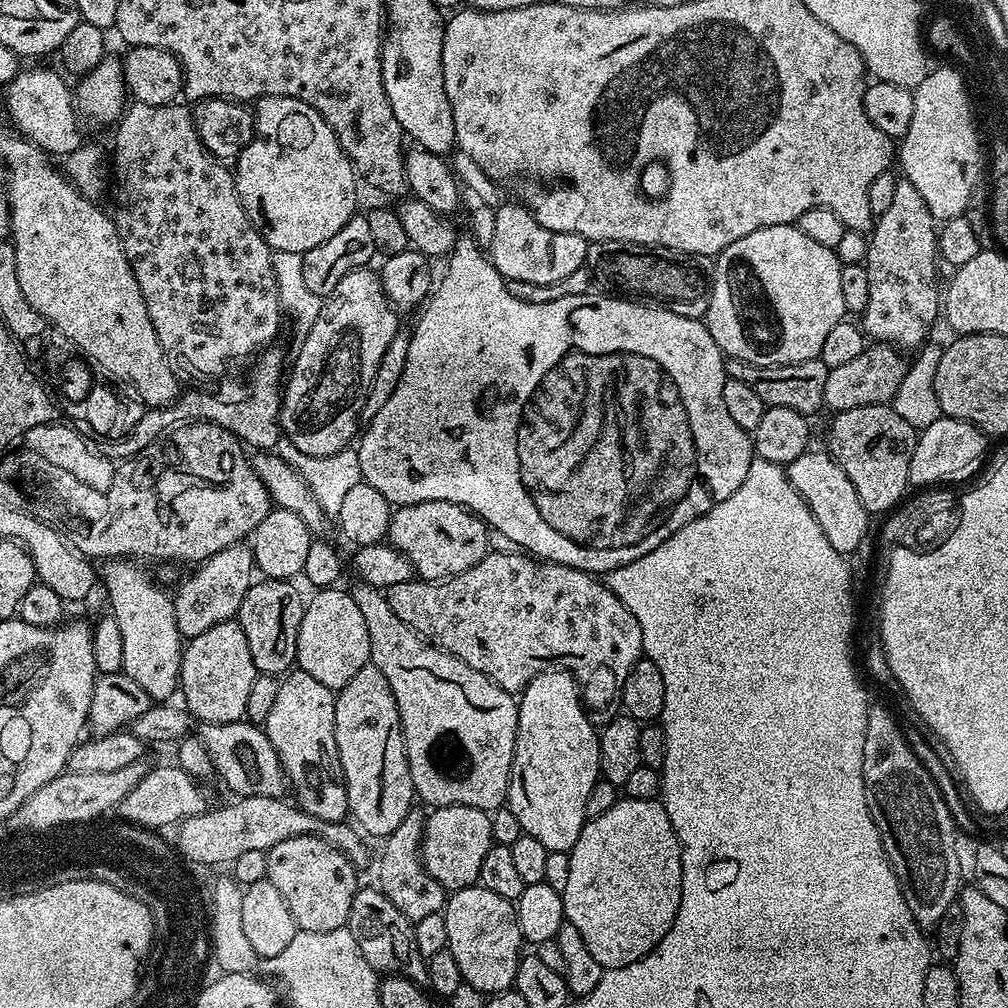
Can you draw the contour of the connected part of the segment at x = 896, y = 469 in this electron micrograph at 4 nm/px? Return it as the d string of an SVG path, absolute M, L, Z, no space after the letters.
M888 404L858 406L854 410L835 413L828 428L826 450L846 470L854 490L869 514L887 514L909 495L910 458L918 430Z

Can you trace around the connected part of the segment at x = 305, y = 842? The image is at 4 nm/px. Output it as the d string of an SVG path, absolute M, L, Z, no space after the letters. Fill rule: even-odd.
M295 836L286 838L286 842L278 842L278 846L269 848L267 879L278 886L282 898L286 898L286 906L290 906L290 914L294 918L297 929L302 932L325 932L345 927L350 914L350 906L354 894L358 891L356 876L358 870L334 846L327 844L320 836Z

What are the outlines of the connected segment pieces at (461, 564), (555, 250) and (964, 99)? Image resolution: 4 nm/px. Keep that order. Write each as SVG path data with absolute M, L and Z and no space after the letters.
M427 500L417 504L401 504L392 513L387 533L387 543L403 554L410 563L412 571L421 580L446 580L473 568L488 555L490 529L479 516L469 512L460 504L451 504L445 500Z
M501 203L496 211L494 236L490 245L492 265L505 281L534 282L535 284L564 284L588 259L589 241L577 232L546 230L527 207Z
M933 67L914 89L914 118L910 118L910 130L906 130L898 144L899 171L903 179L910 181L914 190L922 194L922 202L926 202L937 222L963 216L970 190L982 180L980 136L972 117L973 99L969 95L965 73L959 67L951 67Z

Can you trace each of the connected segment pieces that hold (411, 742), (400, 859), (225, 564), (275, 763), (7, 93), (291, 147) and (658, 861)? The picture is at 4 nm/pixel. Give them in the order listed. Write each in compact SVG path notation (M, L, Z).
M359 582L353 584L350 591L354 603L366 621L366 630L370 630L370 663L386 674L398 706L413 793L432 808L474 806L491 814L497 808L505 807L518 734L517 697L490 682L486 674L478 674L478 670L466 666L466 662L427 643L423 636L406 626L398 614L394 614L381 589Z
M414 806L402 818L402 826L389 836L383 837L384 849L380 852L380 881L378 887L406 918L413 922L427 918L429 914L441 911L446 903L446 889L424 868L420 856L420 843L424 840L424 821L426 812L423 807Z
M244 542L231 544L226 550L203 561L197 568L200 569L193 576L188 576L181 582L172 601L174 618L178 622L181 637L184 638L206 634L210 626L218 626L233 619L239 613L242 598L246 598L246 590L254 583L252 549Z
M247 719L235 720L229 724L195 725L194 735L206 746L206 750L216 761L216 776L224 779L224 784L233 793L233 797L241 796L279 796L286 792L286 777L274 746L270 746L270 738L264 733L259 723L251 723Z
M25 67L7 84L3 92L4 104L8 107L9 118L7 117L7 119L11 121L15 131L19 135L31 140L32 143L44 149L45 152L51 154L53 157L59 156L59 158L66 157L69 152L75 151L82 144L82 139L80 139L80 124L76 121L78 109L73 89L70 87L70 84L68 88L67 82L58 73L51 72L48 68Z
M264 96L261 100L255 101L254 119L256 121L256 137L248 143L246 150L242 150L242 154L234 162L238 198L250 218L250 222L260 231L260 237L267 242L268 247L273 252L298 252L303 254L314 250L314 246L318 246L322 242L326 242L326 238L338 234L338 230L342 230L342 226L346 226L346 222L350 222L350 218L357 215L356 180L358 184L358 173L348 155L342 150L334 130L330 130L330 126L322 118L322 114L318 114L318 110L314 110L306 102L285 96Z
M617 799L606 814L593 820L585 819L582 834L574 842L570 858L570 878L566 881L564 919L578 926L582 942L586 942L590 955L605 968L630 966L650 954L666 938L678 906L682 902L682 858L680 839L666 814L663 804L655 800Z

